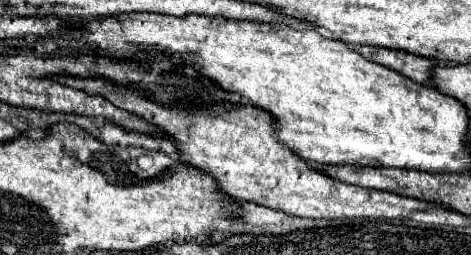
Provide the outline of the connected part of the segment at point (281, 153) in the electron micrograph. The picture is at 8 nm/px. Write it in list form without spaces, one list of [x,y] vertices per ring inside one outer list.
[[[54,76],[56,82],[62,82],[64,86],[70,86],[74,90],[84,90],[90,96],[102,96],[106,100],[110,100],[114,106],[140,116],[142,120],[158,126],[176,146],[176,150],[180,152],[180,160],[186,162],[188,166],[194,168],[202,168],[202,172],[210,174],[216,182],[218,188],[232,196],[234,200],[240,202],[256,202],[260,206],[266,208],[274,208],[274,210],[282,210],[286,214],[292,216],[304,216],[304,218],[320,218],[320,220],[332,220],[332,218],[406,218],[410,212],[414,210],[426,210],[426,208],[434,208],[438,204],[430,204],[430,202],[422,202],[422,200],[414,200],[414,198],[406,198],[406,196],[398,196],[394,192],[382,192],[382,190],[370,190],[370,188],[360,188],[360,186],[352,186],[352,184],[344,184],[338,182],[330,176],[326,176],[324,172],[320,172],[318,168],[308,166],[304,160],[300,160],[298,156],[294,156],[284,144],[280,144],[276,140],[276,126],[270,120],[272,116],[266,114],[264,110],[256,110],[250,102],[246,104],[238,104],[238,106],[218,106],[218,110],[194,110],[194,114],[188,112],[180,112],[180,110],[172,110],[168,106],[162,106],[162,102],[152,100],[148,96],[144,96],[138,90],[132,90],[128,86],[118,86],[106,78],[76,78],[76,76]]]

